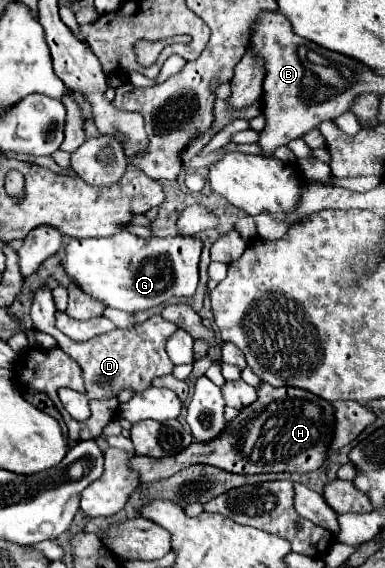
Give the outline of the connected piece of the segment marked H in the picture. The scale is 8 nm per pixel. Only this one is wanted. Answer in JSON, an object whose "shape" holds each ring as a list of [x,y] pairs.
{"shape":[[[261,382],[257,394],[259,398],[253,404],[243,408],[239,416],[227,422],[225,432],[221,432],[217,440],[209,440],[209,444],[193,442],[189,448],[169,458],[149,458],[137,454],[129,458],[129,468],[139,474],[141,482],[153,482],[173,476],[191,464],[211,464],[237,474],[313,472],[323,466],[329,456],[329,442],[333,440],[335,432],[335,428],[331,428],[335,426],[333,406],[301,388],[273,388],[265,382]]]}

